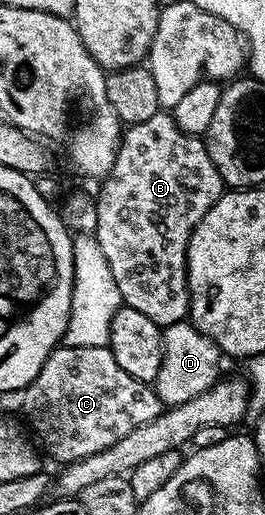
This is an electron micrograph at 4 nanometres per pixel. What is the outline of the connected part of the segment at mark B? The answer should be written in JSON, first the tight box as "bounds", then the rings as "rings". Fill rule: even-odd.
{"bounds":[93,113,224,329],"rings":[[[170,113],[129,124],[116,161],[100,186],[93,236],[112,269],[123,304],[140,309],[163,329],[183,322],[190,314],[186,250],[195,225],[224,193],[205,142],[182,131]]]}

